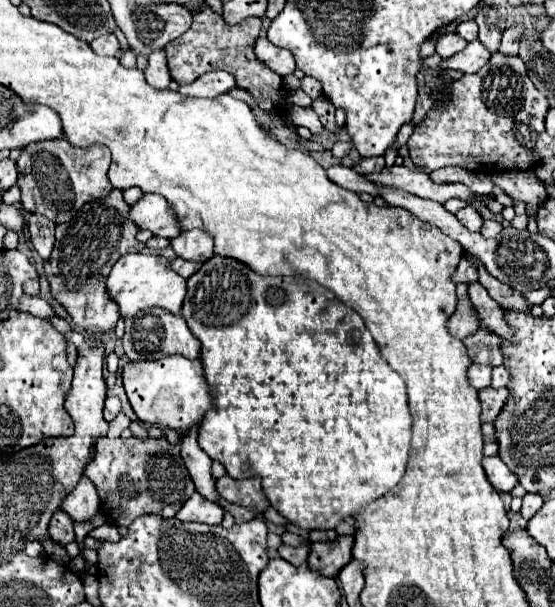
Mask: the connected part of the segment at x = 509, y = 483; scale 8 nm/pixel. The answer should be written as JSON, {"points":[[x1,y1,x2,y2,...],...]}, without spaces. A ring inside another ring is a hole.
{"points":[[492,456,492,458,484,458,482,466,486,470,486,476,490,480,490,484,500,490,500,492,510,492,516,484,518,484,518,476,512,474,506,464,502,462,500,456]]}

